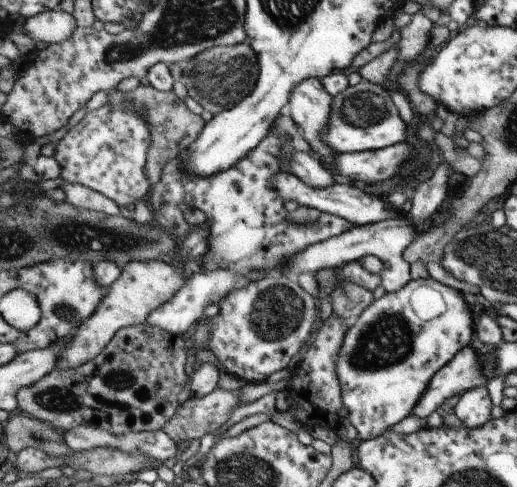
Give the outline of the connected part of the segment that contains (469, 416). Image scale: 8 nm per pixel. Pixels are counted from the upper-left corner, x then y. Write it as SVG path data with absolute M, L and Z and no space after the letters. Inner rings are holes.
M477 386L460 395L453 407L453 414L463 427L477 429L489 421L491 407L491 400L485 386Z

